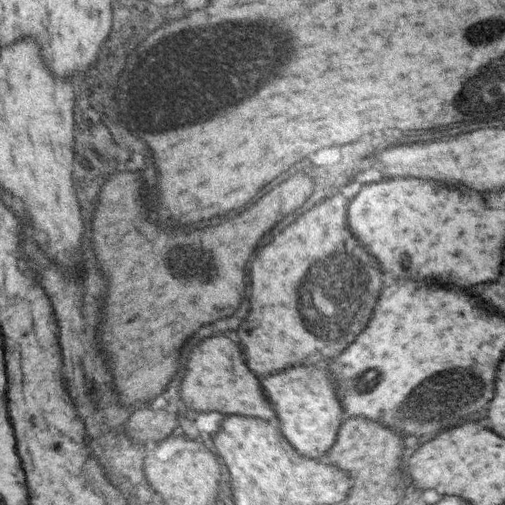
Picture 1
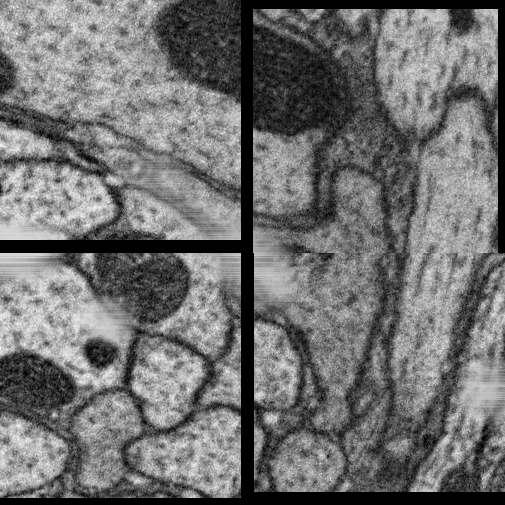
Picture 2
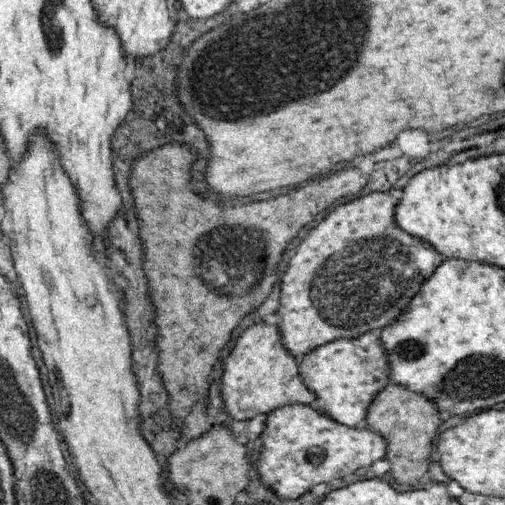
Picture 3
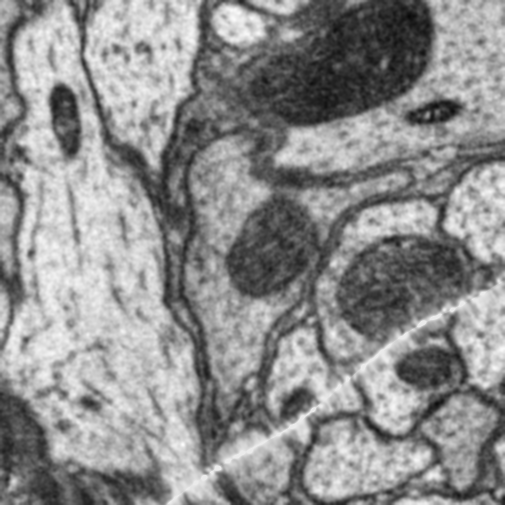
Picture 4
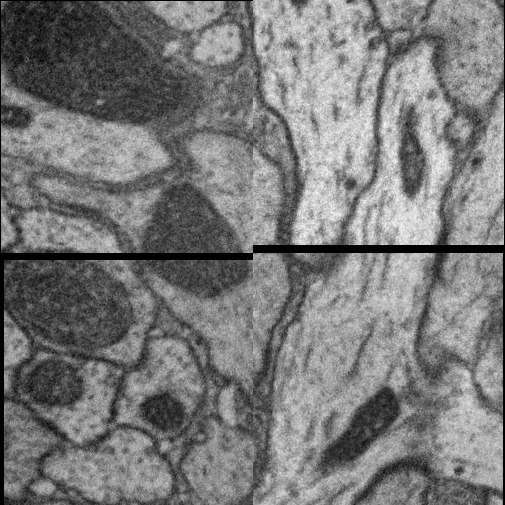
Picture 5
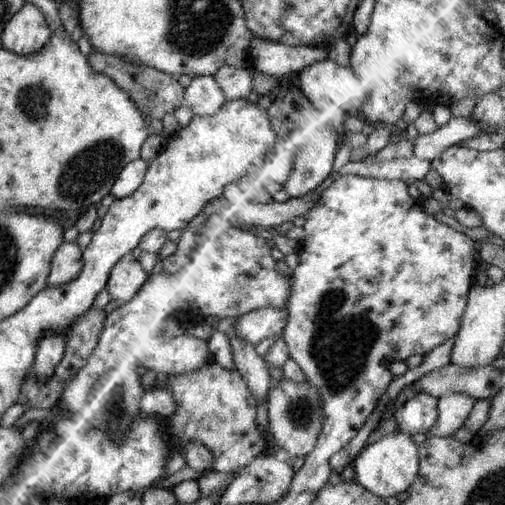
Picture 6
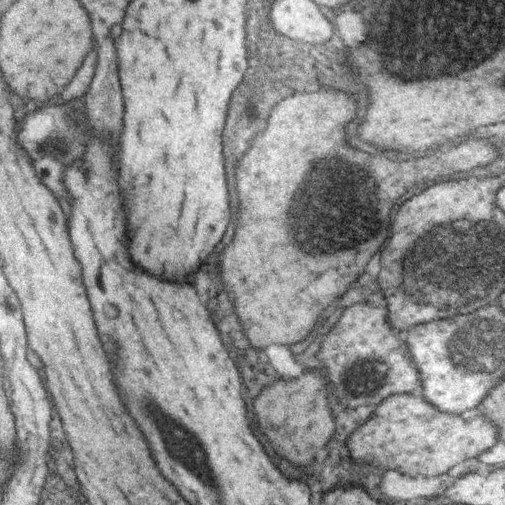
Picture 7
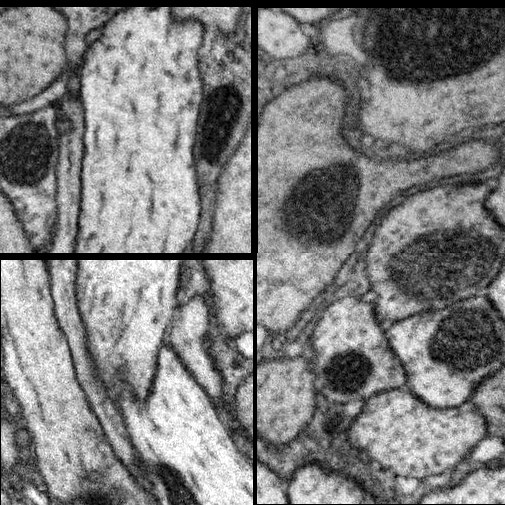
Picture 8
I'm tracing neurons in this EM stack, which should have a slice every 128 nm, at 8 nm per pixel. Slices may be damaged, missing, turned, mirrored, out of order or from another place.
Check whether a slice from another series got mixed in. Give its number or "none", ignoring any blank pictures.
6

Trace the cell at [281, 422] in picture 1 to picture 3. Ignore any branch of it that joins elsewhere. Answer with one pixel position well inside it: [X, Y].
[346, 376]

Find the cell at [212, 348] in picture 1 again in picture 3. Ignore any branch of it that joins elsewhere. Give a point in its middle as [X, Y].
[260, 374]

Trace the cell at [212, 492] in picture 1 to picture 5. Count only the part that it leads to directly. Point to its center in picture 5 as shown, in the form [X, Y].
[218, 474]

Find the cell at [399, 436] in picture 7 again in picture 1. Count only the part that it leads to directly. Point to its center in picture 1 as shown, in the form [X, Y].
[266, 466]

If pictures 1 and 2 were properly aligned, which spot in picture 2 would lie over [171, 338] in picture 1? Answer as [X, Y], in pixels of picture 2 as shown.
[334, 334]

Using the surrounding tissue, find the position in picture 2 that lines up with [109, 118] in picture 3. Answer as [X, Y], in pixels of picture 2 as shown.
[391, 131]

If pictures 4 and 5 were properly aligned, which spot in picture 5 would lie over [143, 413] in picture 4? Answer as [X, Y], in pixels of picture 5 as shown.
[338, 421]

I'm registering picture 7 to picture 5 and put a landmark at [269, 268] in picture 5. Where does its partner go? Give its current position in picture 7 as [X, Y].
[234, 248]

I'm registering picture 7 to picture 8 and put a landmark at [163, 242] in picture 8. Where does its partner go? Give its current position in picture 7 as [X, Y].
[199, 234]

